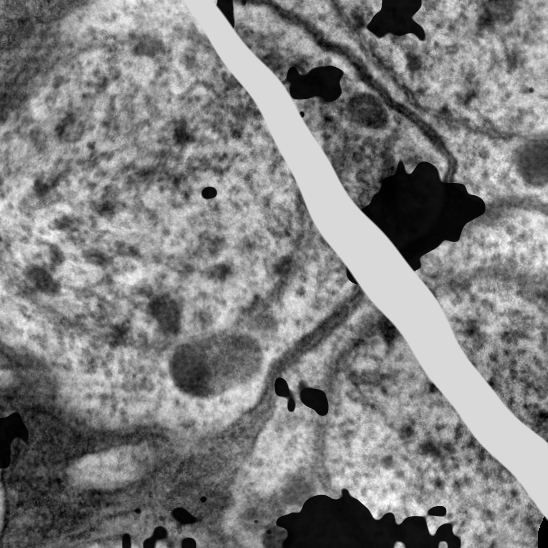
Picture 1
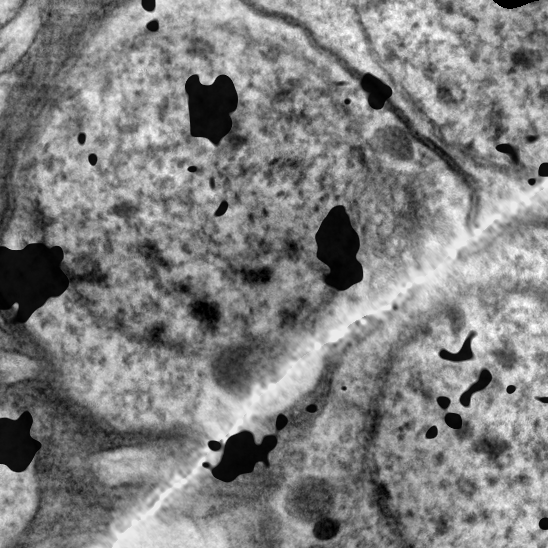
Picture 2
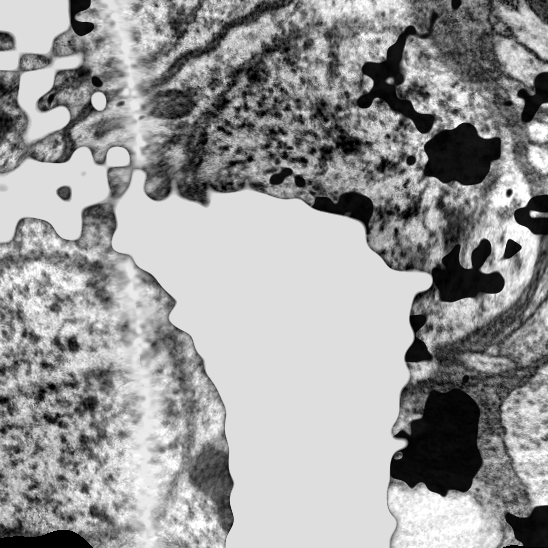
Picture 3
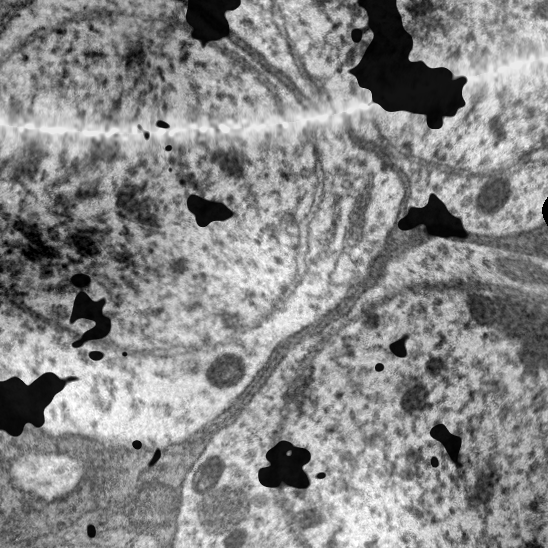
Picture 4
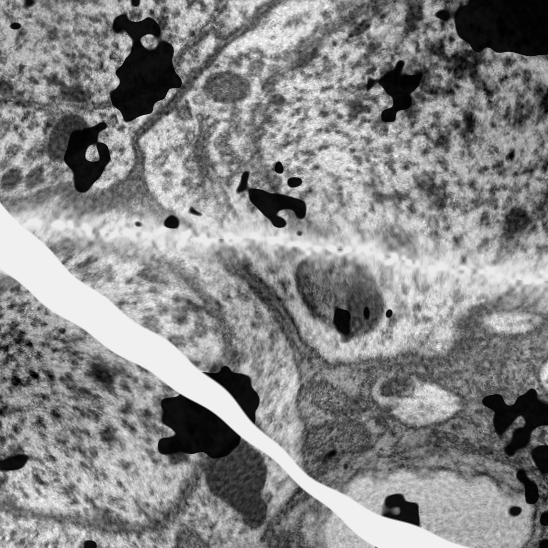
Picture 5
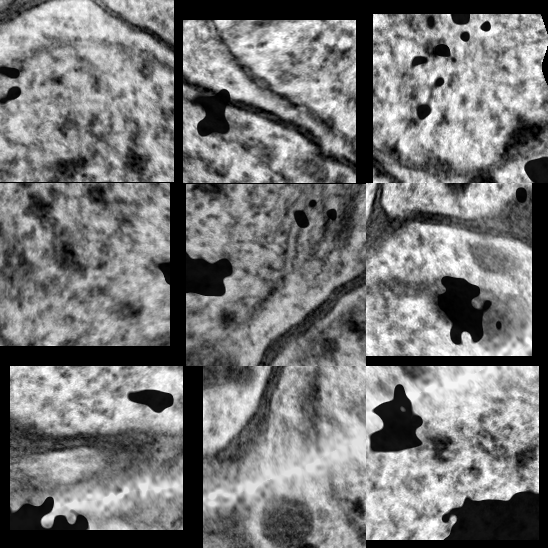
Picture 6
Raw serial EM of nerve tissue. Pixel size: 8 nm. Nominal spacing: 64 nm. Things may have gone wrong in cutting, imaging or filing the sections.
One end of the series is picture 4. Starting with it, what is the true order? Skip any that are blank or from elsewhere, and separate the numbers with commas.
4, 6, 2, 1, 3, 5

